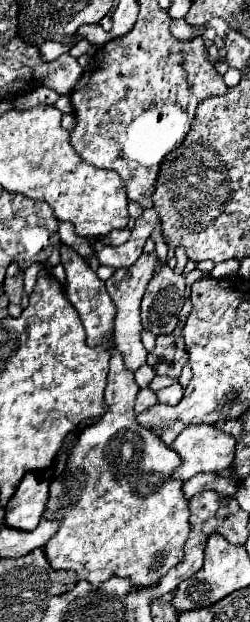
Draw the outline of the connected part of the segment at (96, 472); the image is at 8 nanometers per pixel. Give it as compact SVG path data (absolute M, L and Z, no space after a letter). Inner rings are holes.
M113 350L113 358L111 358L111 370L109 370L109 376L107 376L107 386L105 386L105 404L107 404L107 412L105 416L85 428L75 444L75 448L71 450L71 458L67 462L67 470L57 476L53 482L51 482L51 490L49 490L49 502L47 502L47 510L43 512L47 518L53 518L53 520L61 520L61 526L59 530L55 532L55 536L45 544L45 554L49 556L49 562L55 570L73 570L77 572L77 580L87 580L91 584L97 584L97 582L103 582L105 578L109 576L123 576L123 578L131 578L131 582L135 586L149 586L151 582L157 582L161 576L167 574L167 570L171 570L173 566L177 566L183 558L185 558L185 552L183 552L183 546L185 546L185 540L191 532L191 524L189 524L189 500L183 496L183 482L181 480L173 480L173 472L181 466L181 458L177 456L175 450L171 450L157 434L153 434L153 430L147 430L145 426L141 426L135 418L135 410L133 410L133 404L135 404L135 398L137 398L137 392L139 392L139 386L135 384L133 380L133 374L129 374L121 362L121 354L117 354L117 350Z

